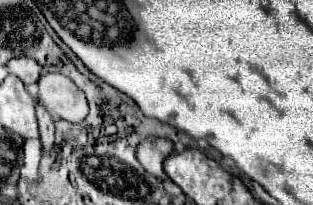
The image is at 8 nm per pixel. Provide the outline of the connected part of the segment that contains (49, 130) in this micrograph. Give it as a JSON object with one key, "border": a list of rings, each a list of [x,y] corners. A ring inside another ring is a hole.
{"border":[[[36,104],[36,116],[38,116],[38,124],[40,124],[40,142],[42,142],[44,154],[48,154],[54,148],[54,120],[52,120],[50,112],[40,104]]]}

